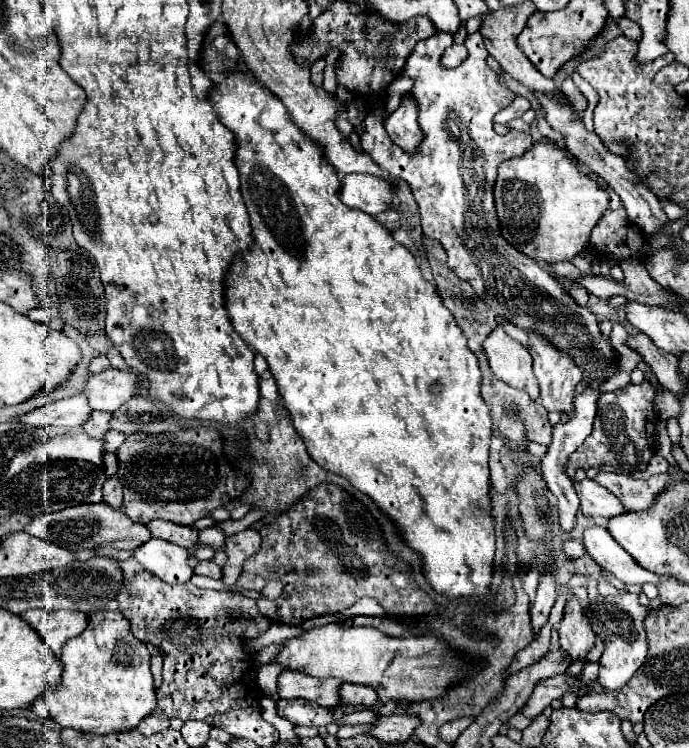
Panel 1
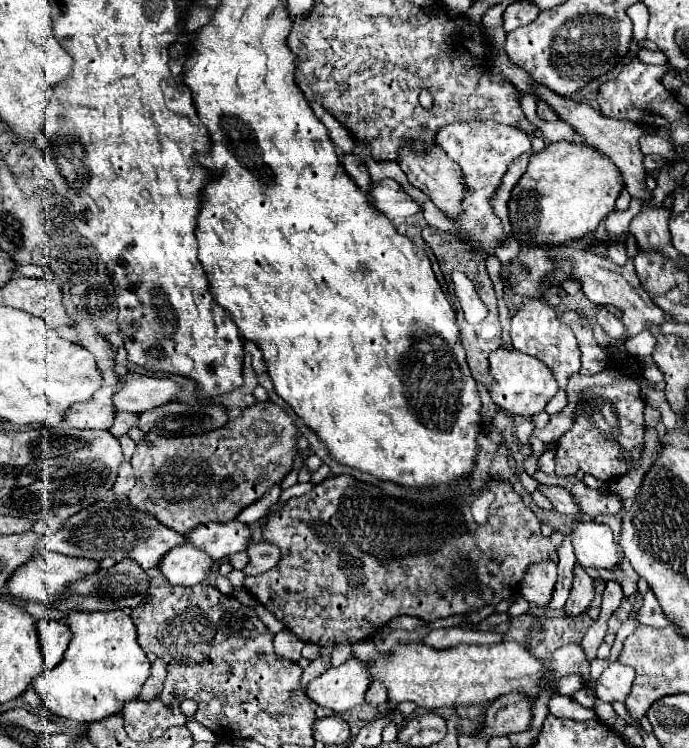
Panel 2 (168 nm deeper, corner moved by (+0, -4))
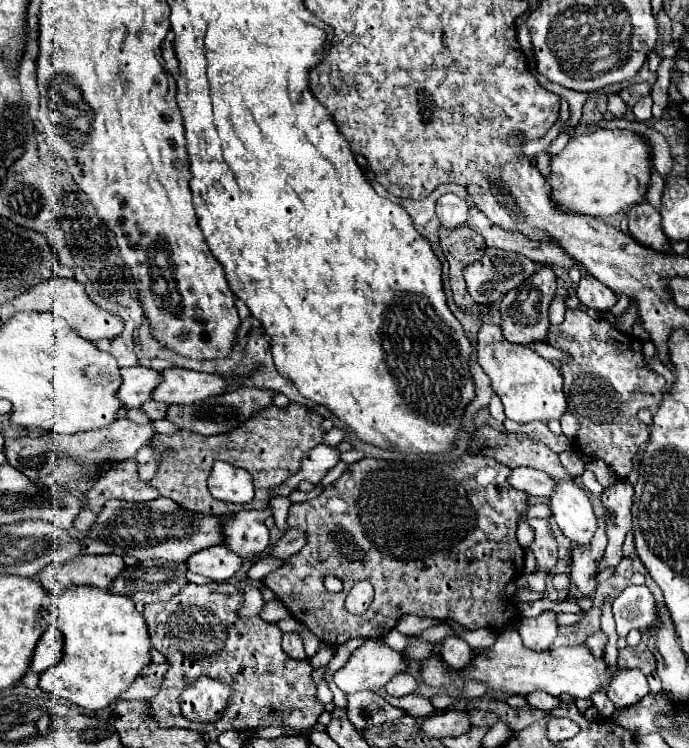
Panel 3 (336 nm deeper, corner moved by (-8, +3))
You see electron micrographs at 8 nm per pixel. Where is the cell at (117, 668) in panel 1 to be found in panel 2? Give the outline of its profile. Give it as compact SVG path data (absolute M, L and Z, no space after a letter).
M121 609L95 611L95 613L69 611L69 615L65 615L65 623L69 625L69 629L73 633L71 643L69 643L61 663L55 665L51 671L41 673L33 681L31 685L34 691L51 713L65 717L65 719L79 721L79 723L93 723L93 721L101 721L109 715L121 713L125 701L137 699L137 693L141 691L145 679L149 677L149 667L151 667L145 651L137 643L137 631L135 631L131 617Z

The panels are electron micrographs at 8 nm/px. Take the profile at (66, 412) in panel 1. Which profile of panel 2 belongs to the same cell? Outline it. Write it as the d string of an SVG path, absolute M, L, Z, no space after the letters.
M119 379L111 387L101 387L89 401L75 403L67 415L65 423L77 429L111 429L115 421L115 407L113 407L113 395L121 389L123 379Z

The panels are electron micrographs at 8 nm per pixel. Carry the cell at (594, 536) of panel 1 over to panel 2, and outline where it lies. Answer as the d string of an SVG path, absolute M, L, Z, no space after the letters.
M573 521L569 523L569 535L577 563L581 563L583 567L593 565L609 569L623 561L623 555L613 543L613 533L607 525L593 521Z

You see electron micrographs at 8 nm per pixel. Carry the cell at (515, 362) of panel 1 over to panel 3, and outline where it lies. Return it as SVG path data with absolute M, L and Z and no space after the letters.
M483 324L479 330L479 344L477 344L477 360L485 374L491 378L493 392L501 398L505 406L505 416L519 424L527 424L533 420L547 422L551 418L559 420L565 412L565 394L563 394L563 376L561 372L529 346L511 344L505 340L501 326L497 324Z

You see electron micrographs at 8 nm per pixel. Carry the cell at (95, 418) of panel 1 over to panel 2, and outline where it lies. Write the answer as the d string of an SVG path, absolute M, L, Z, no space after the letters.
M119 411L119 413L117 413L117 417L115 417L115 425L113 425L109 431L111 431L115 437L121 437L121 435L123 435L123 433L127 433L131 427L135 427L137 417L139 417L139 415Z

